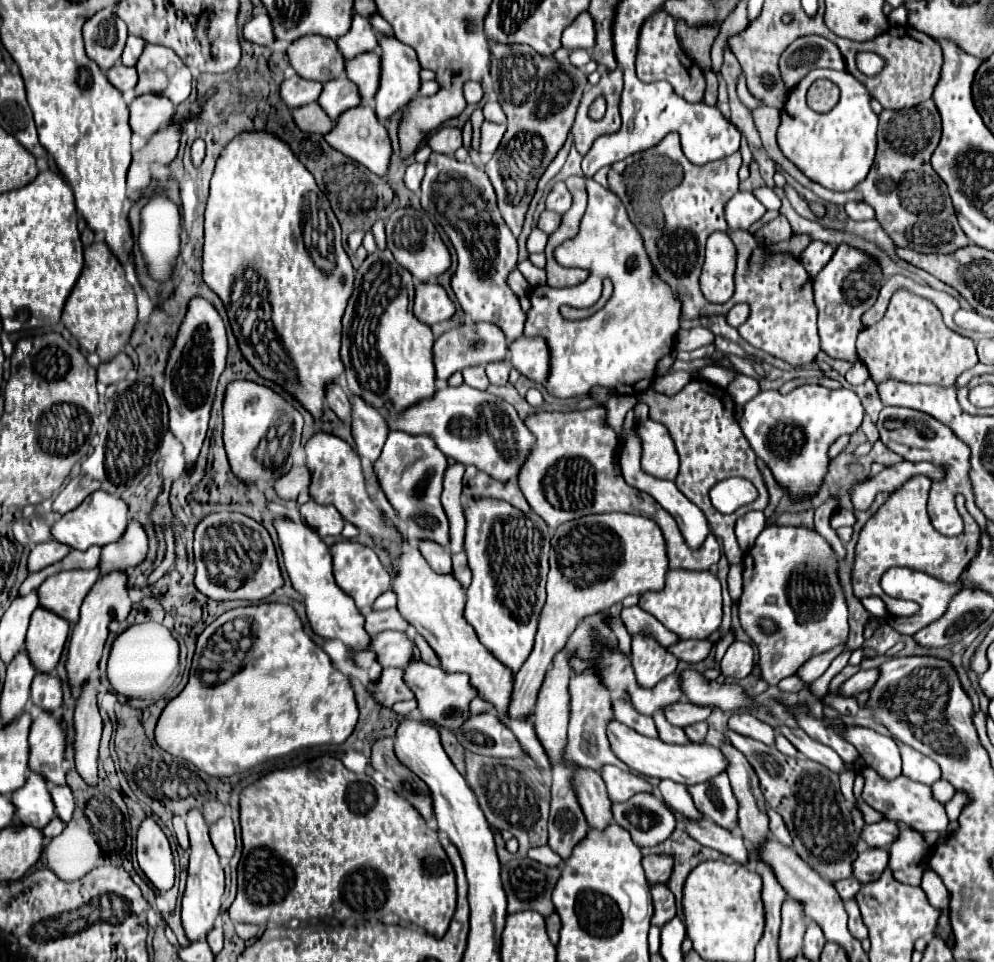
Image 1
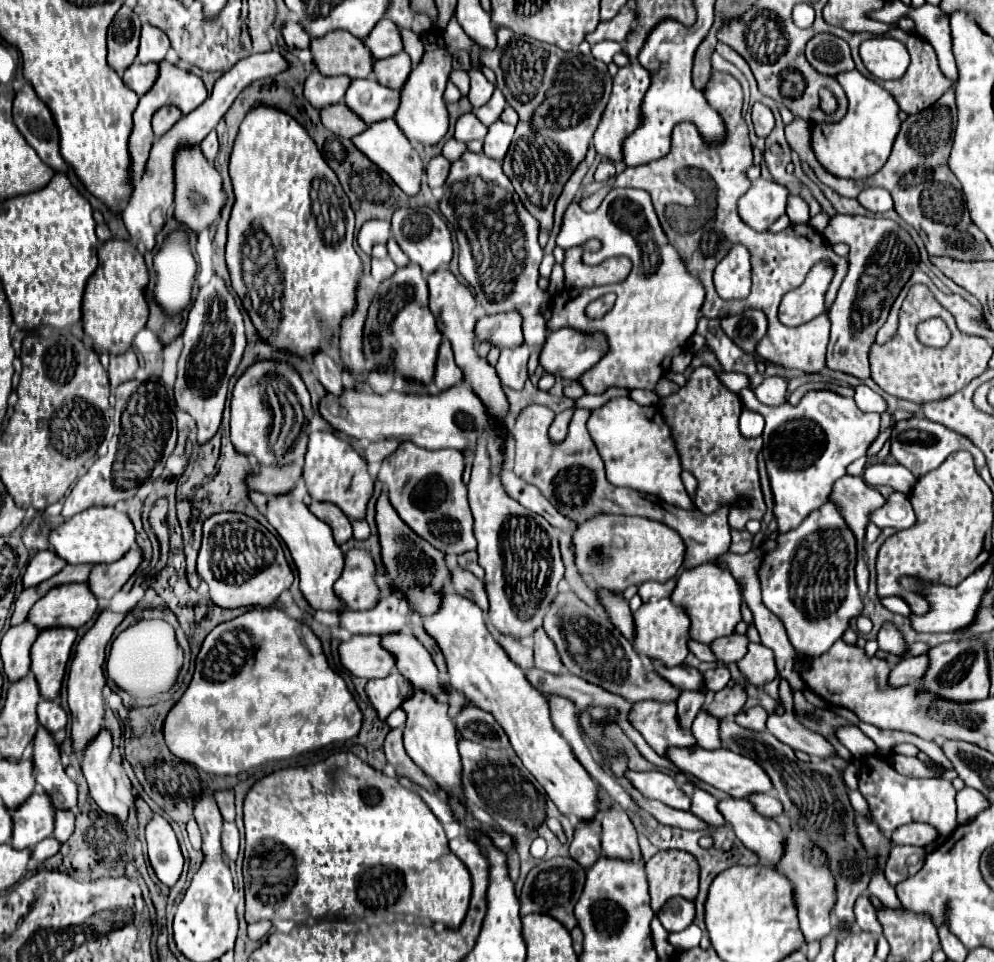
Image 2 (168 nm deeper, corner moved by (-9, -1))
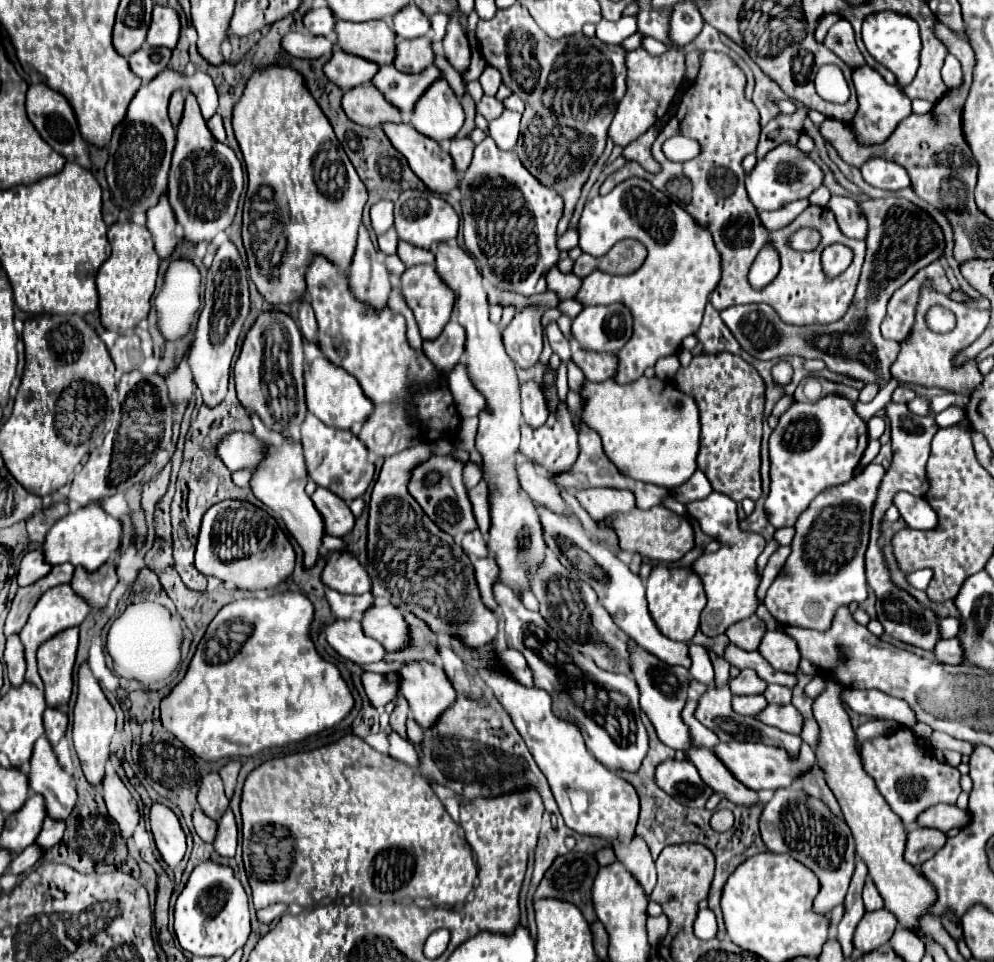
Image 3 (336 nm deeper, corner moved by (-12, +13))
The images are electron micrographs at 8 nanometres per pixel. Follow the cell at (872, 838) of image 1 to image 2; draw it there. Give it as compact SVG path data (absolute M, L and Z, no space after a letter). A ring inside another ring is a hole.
M904 824L896 828L890 836L892 844L908 844L908 846L926 846L926 842L932 842L938 836L938 832L932 826L926 824Z

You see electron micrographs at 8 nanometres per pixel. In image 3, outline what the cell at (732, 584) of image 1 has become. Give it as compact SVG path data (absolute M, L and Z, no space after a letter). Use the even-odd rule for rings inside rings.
M769 704L755 718L759 722L763 722L763 724L775 726L775 728L785 730L789 734L799 734L801 732L801 724L803 724L803 718L801 718L801 714L797 712L797 708L793 704L787 704L787 706Z

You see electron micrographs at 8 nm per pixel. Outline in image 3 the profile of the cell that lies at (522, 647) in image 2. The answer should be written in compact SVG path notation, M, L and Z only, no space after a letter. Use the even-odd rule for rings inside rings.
M487 556L487 558L477 558L473 566L475 566L475 576L479 582L479 590L481 590L485 606L499 612L499 604L493 598L493 586L499 582L497 562L493 560L493 556Z

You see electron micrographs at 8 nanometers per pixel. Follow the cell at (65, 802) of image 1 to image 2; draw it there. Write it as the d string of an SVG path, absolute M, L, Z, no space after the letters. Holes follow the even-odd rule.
M58 810L54 838L58 838L64 844L72 836L72 832L74 832L74 812L72 810Z

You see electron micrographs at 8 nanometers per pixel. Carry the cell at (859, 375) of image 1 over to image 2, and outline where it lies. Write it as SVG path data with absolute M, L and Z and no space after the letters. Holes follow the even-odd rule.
M866 384L856 386L854 400L856 400L858 408L864 410L864 412L878 412L878 414L886 412L886 402L876 392L872 392Z

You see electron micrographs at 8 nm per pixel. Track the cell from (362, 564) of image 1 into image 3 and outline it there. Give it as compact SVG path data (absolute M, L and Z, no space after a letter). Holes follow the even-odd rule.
M347 552L341 554L337 560L325 564L321 572L321 582L343 594L365 594L371 590L369 574Z

